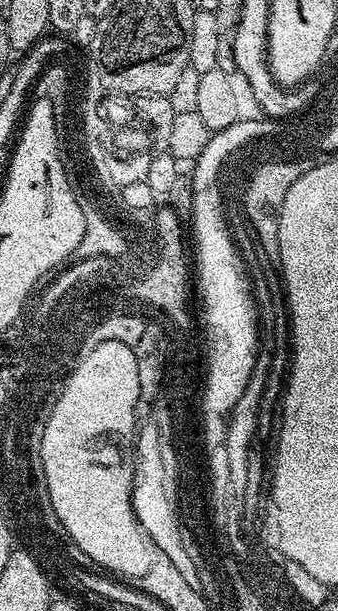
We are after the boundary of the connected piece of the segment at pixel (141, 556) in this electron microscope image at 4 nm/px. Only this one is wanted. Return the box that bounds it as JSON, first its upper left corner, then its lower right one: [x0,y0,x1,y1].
[42,341,160,580]

